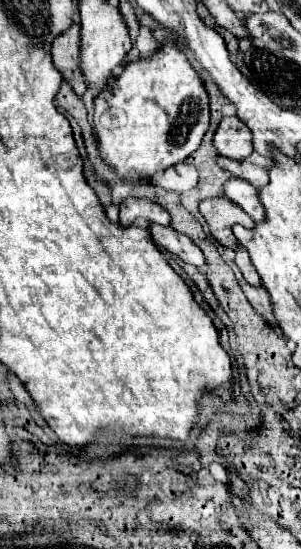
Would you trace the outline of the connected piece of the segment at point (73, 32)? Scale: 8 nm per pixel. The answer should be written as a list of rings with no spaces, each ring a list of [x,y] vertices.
[[[72,23],[60,37],[54,39],[52,57],[54,65],[60,69],[64,79],[70,83],[76,95],[82,97],[86,91],[86,83],[78,73],[78,53],[80,53],[80,29],[78,23]]]

